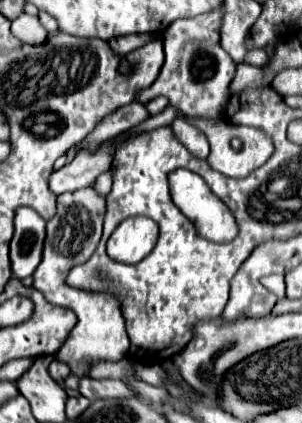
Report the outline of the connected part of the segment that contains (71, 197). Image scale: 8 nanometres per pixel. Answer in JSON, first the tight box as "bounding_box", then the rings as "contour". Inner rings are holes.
{"bounding_box":[34,187,128,377],"contour":[[[94,187],[78,189],[56,197],[56,215],[46,223],[46,241],[44,255],[34,271],[34,287],[40,289],[44,299],[52,305],[72,309],[78,317],[68,341],[54,355],[64,361],[74,375],[84,377],[96,361],[120,361],[128,355],[128,335],[124,329],[124,315],[120,313],[120,301],[108,293],[96,293],[86,289],[76,289],[66,283],[66,277],[72,267],[86,263],[96,251],[96,245],[102,237],[104,221],[104,197],[94,191]]]}

